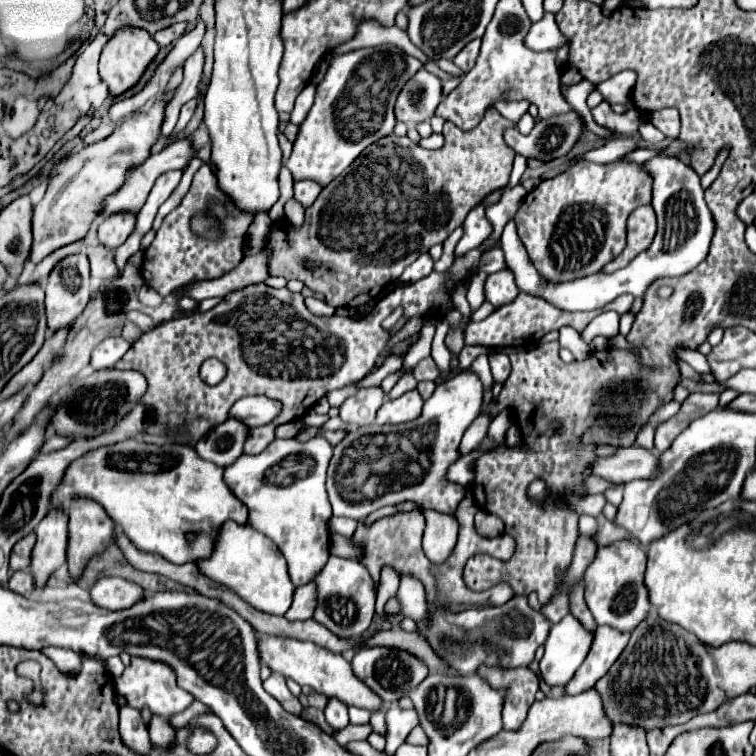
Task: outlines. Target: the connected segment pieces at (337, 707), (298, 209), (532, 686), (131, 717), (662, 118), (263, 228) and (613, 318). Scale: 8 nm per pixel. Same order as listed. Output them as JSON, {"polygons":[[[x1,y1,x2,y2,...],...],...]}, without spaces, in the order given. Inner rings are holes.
{"polygons":[[[328,698,324,714,326,714,326,722,332,728,346,728,348,726,348,708,346,708,346,704,342,700]],[[290,198,284,204,284,214,286,214,286,218,288,218,288,222,292,226,302,226,302,222,304,222,304,206,298,204,294,198]],[[482,668,480,676,486,676,494,688,504,688,510,684,510,696,506,696,506,704,502,710,504,730,520,730,526,720,528,708,534,702,534,694,538,692,538,676,528,668]],[[132,706,120,708,120,736,126,744,136,748,136,752,146,752,146,748,150,748,148,728,140,716,140,710,134,710]],[[676,108,656,110,654,114,650,114,650,122,658,126,658,130,664,132,664,136,668,138,676,138,680,132,680,114]],[[259,212,250,225,247,236,248,246,244,249,244,256,251,256,260,252,263,242,266,239,268,230,274,221,270,218,269,212]],[[602,312,600,316,596,316,588,326,586,330,582,332,582,338,584,342,588,344,594,336,606,336,606,338,614,338,618,336,618,312]]]}

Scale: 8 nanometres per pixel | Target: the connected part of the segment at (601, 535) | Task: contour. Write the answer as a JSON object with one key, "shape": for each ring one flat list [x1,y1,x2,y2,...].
{"shape":[[600,516,598,518,598,536,596,536,596,544,600,544,600,546,608,546,608,544,614,544,614,542,618,542,618,540,628,540,628,538,632,538,630,536,630,532,626,532,624,528,618,528,618,526,614,526,610,520,606,520,604,516]]}

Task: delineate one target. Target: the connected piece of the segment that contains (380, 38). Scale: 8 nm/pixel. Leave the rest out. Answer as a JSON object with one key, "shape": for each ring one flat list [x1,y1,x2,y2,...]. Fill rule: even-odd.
{"shape":[[364,18,364,20,360,20,358,26,356,26,354,38,348,40,348,42,344,42,344,44,340,44,340,46,334,48,330,54,332,54,332,56,338,56,338,54,344,54,344,52,350,52,350,50,358,50,358,48,364,48,364,46,380,46,380,44,398,46,398,48,402,48,406,54,418,58,424,66,426,66,426,64,432,64,432,62,428,60,428,56,426,56,420,48,416,48,416,46,410,42,406,30,400,30,398,26,390,26,390,28,388,28,388,26,382,26,382,24,380,24,378,20,374,20,374,18]]}

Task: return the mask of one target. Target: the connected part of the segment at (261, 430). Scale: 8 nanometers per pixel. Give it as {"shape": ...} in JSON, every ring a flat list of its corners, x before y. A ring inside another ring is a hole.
{"shape":[[432,272,420,282,394,288,386,298,378,300,370,314,350,318,336,314,314,316,306,308,302,294,296,296,288,288,252,284,226,296,224,302,204,314,154,326,112,368,138,370,146,376,148,390,138,402,154,412,158,424,168,426,168,438,186,446,194,446,210,428,222,424,238,398,266,396,278,400,282,404,280,414,271,423,248,430,244,454,260,454,274,440,278,425,302,418,324,394,362,380,368,374,390,338,382,330,386,316,398,306,404,308,406,318,416,314,436,318,438,310,442,316,452,308,454,288,456,284,446,272],[212,356,228,366,228,374,218,386,208,386,198,376,200,364]]}

